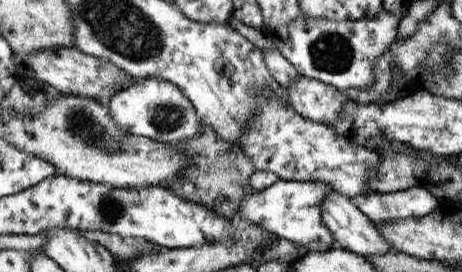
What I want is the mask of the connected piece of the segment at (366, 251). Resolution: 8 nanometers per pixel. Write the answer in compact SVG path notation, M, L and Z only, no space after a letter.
M334 191L321 203L321 218L325 228L341 249L355 254L368 256L394 252L380 235L370 219L360 211L351 198Z

